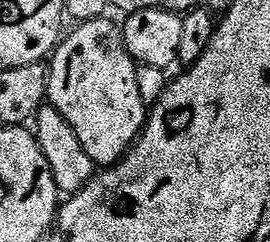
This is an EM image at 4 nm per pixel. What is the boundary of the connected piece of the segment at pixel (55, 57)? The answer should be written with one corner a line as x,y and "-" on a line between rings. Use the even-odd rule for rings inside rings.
109,18
77,24
74,29
74,32
70,36
68,33
51,53
51,59
47,64
49,70
47,100
52,108
63,114
63,118
67,118
67,123
70,124
71,130
75,130
88,156
102,169
111,168
129,153
145,128
147,105
139,95
137,77
139,65
133,61
131,54
127,54
121,28
113,25

